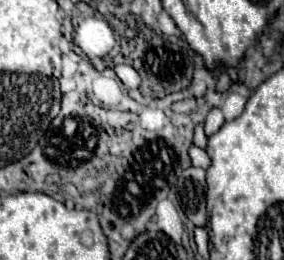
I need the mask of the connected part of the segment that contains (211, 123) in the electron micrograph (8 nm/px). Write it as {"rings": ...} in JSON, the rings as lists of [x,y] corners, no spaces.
{"rings":[[[213,108],[211,112],[209,112],[209,116],[205,118],[205,136],[209,138],[211,134],[215,134],[215,130],[219,130],[221,126],[223,126],[223,112],[219,110],[219,108]]]}

